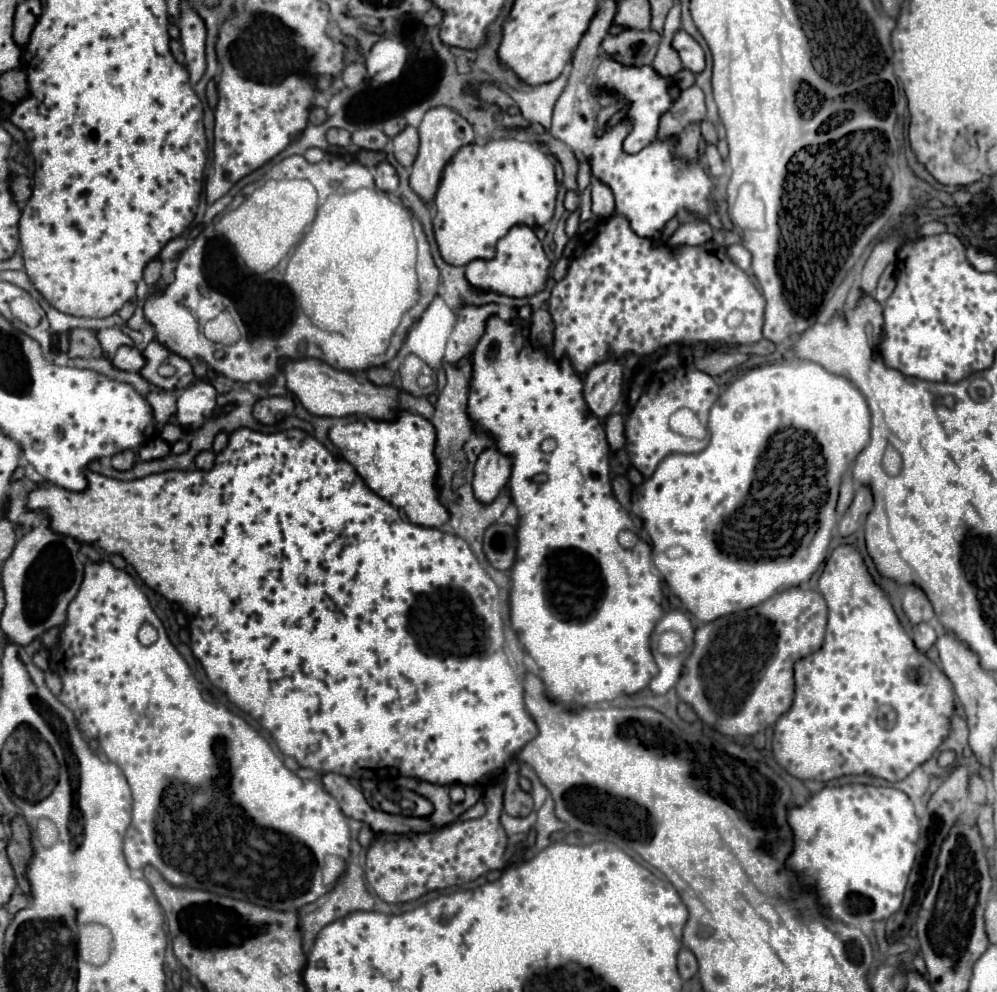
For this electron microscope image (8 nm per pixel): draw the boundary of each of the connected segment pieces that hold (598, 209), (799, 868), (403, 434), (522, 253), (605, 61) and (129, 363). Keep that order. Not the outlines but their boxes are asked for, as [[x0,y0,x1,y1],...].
[[592,178,614,218],[788,784,918,926],[328,410,450,528],[466,224,550,298],[594,52,678,154],[112,346,144,372]]

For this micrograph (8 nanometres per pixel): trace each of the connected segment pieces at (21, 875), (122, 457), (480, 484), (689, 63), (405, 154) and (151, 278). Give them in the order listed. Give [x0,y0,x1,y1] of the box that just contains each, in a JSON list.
[[6,816,32,894],[112,450,134,470],[474,448,512,504],[672,30,706,74],[392,126,418,168],[144,258,162,286]]

